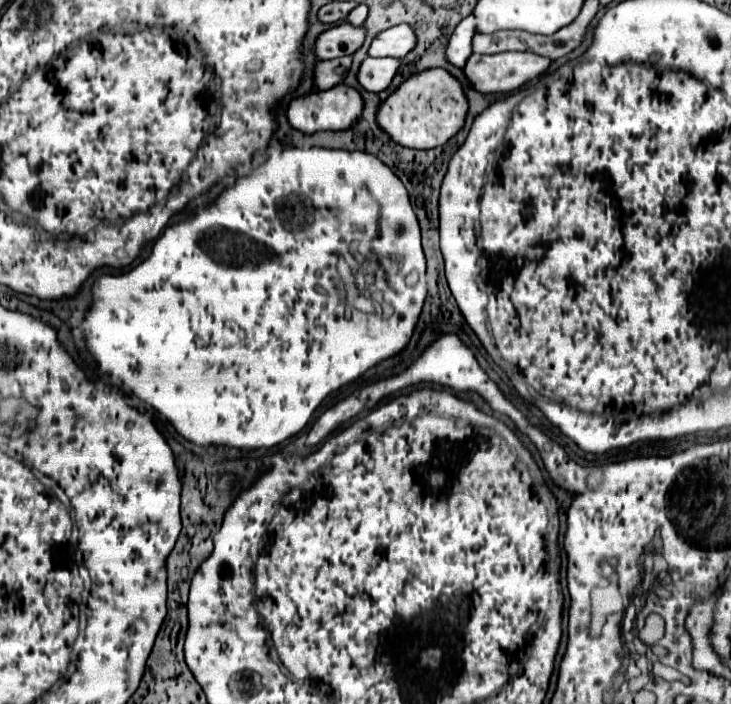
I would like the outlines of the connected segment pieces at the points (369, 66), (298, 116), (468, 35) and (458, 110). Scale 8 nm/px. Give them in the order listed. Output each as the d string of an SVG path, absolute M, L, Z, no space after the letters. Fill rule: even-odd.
M366 57L362 67L360 67L360 73L358 73L358 81L362 83L364 89L368 91L374 91L374 93L380 93L380 91L386 91L396 75L400 67L400 61L398 59L374 59L374 57Z
M344 83L328 89L328 91L316 91L308 97L298 97L288 105L288 121L294 129L302 131L302 133L318 133L318 131L338 131L338 129L352 129L352 125L356 125L356 121L360 121L364 109L364 99L360 95L358 89L348 87Z
M470 15L460 21L460 25L456 27L456 31L450 37L446 57L452 65L456 65L456 67L466 65L468 57L472 55L472 37L474 35L476 35L476 19Z
M428 69L408 77L378 109L378 125L400 145L434 149L452 139L464 125L468 99L462 83L446 69Z

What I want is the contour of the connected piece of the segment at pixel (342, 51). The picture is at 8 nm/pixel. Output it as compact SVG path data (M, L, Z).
M340 23L324 31L316 41L318 59L336 59L356 53L366 39L366 27L354 27L350 23Z

